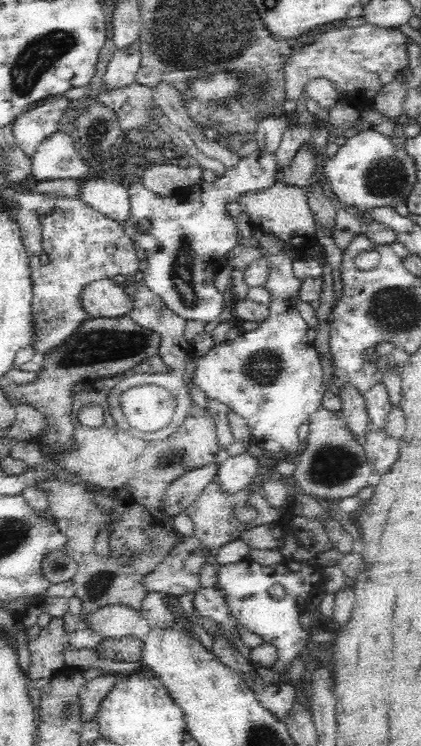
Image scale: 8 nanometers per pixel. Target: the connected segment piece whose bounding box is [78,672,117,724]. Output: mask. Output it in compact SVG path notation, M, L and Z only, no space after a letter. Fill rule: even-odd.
M108 672L101 675L99 678L86 681L86 684L79 688L78 698L82 724L90 722L92 718L95 718L96 711L99 709L99 704L110 692L110 689L114 688L116 681L117 676Z

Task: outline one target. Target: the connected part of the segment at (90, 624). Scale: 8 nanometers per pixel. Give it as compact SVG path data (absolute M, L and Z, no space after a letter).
M125 604L100 607L90 616L83 616L83 612L80 612L80 617L86 628L98 632L102 638L132 636L144 639L151 631L148 619L138 609Z

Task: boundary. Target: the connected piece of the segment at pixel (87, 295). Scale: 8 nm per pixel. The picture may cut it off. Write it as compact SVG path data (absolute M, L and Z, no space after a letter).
M111 279L97 280L86 286L82 292L82 303L90 318L126 317L135 306L135 299L126 291L126 287L118 286Z

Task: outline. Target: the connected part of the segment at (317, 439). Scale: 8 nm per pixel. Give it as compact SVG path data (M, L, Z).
M322 405L309 416L308 426L310 434L306 439L306 448L296 458L296 470L293 474L300 490L321 501L354 497L368 484L368 478L374 473L373 467L367 461L363 443L347 428L341 412L328 410Z

